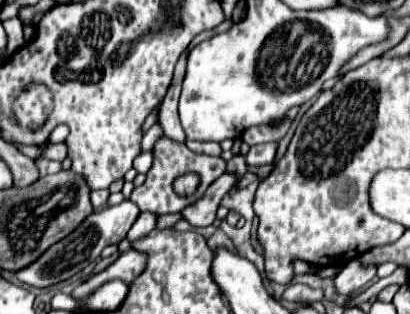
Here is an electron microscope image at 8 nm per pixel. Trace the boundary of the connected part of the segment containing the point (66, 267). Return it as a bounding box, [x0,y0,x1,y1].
[16,198,140,288]

